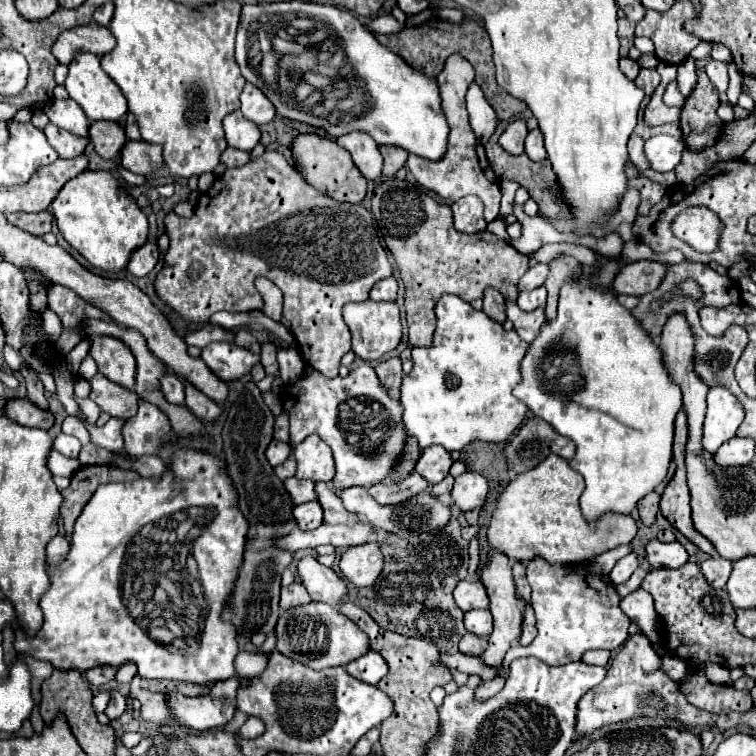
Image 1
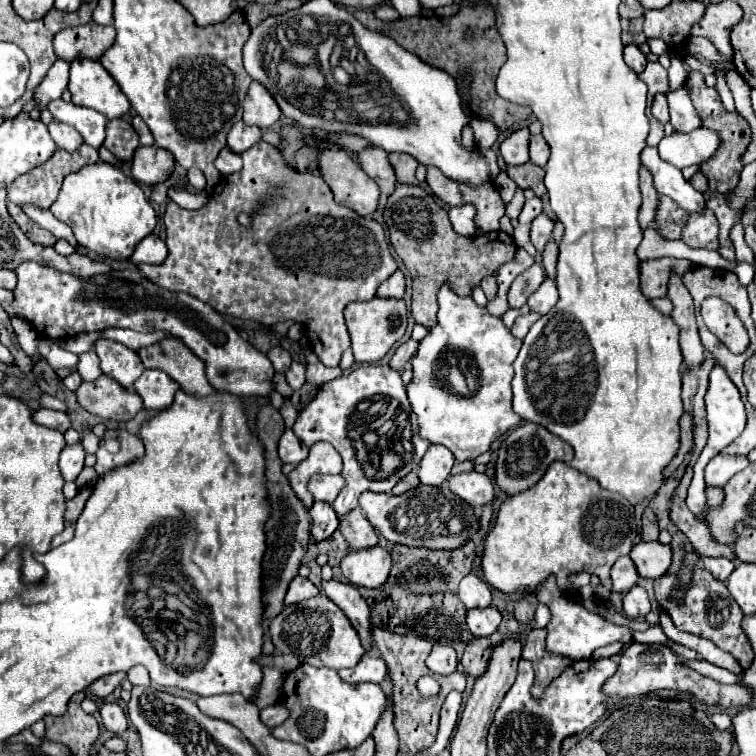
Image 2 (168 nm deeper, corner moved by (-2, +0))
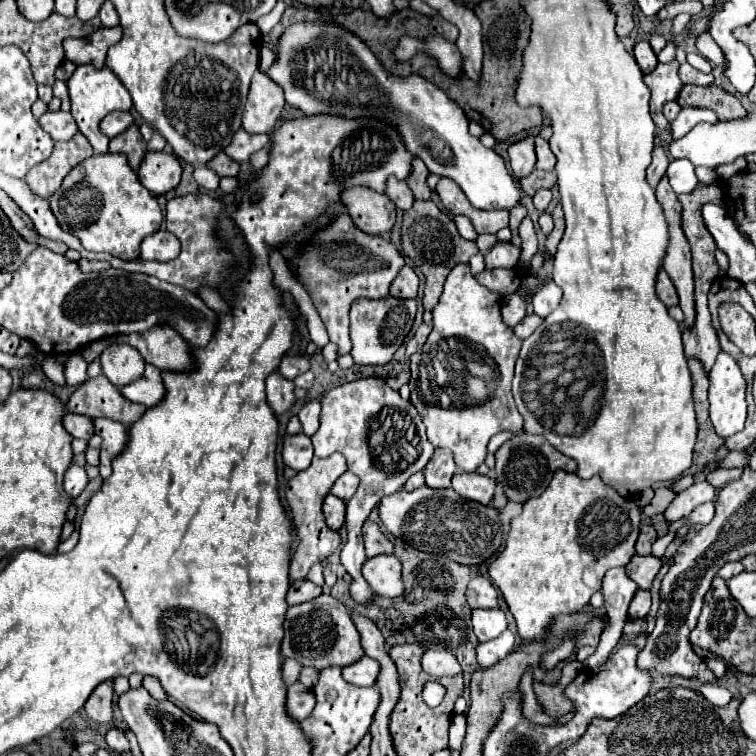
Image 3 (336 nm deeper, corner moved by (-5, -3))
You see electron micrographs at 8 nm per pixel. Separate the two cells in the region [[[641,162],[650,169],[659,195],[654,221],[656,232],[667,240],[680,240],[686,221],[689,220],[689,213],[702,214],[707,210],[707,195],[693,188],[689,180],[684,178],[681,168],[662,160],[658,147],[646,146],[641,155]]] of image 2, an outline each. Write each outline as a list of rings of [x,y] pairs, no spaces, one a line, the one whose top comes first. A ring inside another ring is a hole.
[[[646,146],[641,155],[642,165],[650,169],[658,195],[672,198],[684,211],[702,214],[707,210],[707,195],[698,192],[684,178],[682,169],[659,156],[658,147]]]
[[[659,195],[659,203],[655,215],[655,229],[667,240],[680,240],[689,213],[678,206],[672,198]]]

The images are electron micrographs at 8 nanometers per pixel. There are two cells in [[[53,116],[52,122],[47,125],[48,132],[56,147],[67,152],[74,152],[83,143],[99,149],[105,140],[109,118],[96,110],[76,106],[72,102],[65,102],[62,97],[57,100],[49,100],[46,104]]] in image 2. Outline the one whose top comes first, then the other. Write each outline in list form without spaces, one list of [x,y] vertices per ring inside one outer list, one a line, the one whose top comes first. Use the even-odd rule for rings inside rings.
[[[62,97],[49,100],[46,105],[56,121],[72,125],[80,131],[85,144],[97,149],[103,145],[109,118],[96,110],[65,102]]]
[[[53,119],[47,127],[50,137],[56,143],[57,148],[67,152],[74,152],[84,143],[80,131],[76,130],[72,125],[63,124],[63,122]]]

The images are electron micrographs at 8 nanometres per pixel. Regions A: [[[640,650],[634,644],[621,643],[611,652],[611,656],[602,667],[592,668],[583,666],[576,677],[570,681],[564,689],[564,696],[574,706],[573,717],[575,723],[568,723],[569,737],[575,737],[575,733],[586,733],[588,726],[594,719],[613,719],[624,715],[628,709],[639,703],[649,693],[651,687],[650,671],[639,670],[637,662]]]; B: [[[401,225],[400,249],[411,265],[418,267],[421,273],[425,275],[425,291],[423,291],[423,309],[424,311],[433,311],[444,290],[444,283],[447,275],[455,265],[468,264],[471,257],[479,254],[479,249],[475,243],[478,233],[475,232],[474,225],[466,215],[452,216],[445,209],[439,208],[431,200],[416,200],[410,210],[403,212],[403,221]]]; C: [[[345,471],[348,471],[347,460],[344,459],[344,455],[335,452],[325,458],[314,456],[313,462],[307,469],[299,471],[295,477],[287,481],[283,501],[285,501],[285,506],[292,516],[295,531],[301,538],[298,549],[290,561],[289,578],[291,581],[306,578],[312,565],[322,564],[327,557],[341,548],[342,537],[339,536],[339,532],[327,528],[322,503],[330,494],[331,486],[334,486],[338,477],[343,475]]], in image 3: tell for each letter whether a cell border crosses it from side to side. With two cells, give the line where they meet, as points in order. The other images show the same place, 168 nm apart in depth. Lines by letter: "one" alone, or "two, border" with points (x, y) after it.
A: one
B: two, border (453, 216), (456, 230), (465, 239), (474, 241)
C: one

